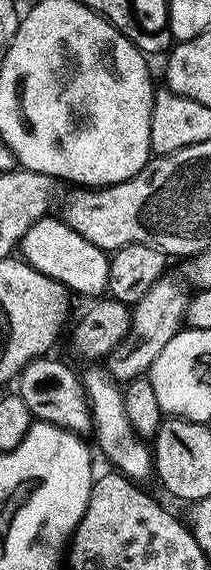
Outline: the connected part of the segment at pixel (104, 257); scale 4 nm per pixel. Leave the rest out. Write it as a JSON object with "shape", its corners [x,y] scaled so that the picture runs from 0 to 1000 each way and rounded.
{"shape":[[[232,377],[171,389],[152,404],[114,411],[95,449],[175,477],[280,491],[336,514],[370,518],[374,512],[389,519],[445,519],[427,523],[483,523],[507,518],[521,504],[526,451],[493,439],[436,432],[417,418],[360,411],[360,404],[341,404],[341,396],[322,396],[289,382]]]}

